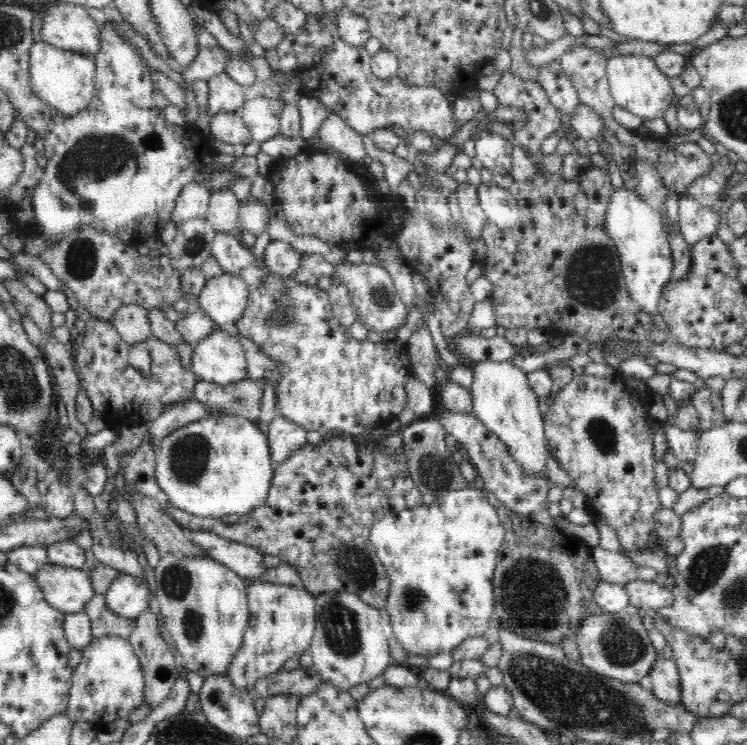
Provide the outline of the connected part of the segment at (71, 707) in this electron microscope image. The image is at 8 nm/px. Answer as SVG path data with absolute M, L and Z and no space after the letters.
M103 637L82 650L82 659L73 670L65 714L74 722L90 722L92 726L128 719L130 712L144 704L144 671L127 639Z

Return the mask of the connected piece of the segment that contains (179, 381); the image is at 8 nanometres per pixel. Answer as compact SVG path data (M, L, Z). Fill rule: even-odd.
M78 306L77 314L86 324L82 345L76 350L76 365L80 371L79 389L85 390L92 403L93 415L102 418L107 428L151 424L172 404L194 399L196 378L183 368L175 346L154 336L146 338L135 346L139 349L144 347L148 352L150 370L135 370L130 364L133 345L120 336L110 320L94 318L81 306Z

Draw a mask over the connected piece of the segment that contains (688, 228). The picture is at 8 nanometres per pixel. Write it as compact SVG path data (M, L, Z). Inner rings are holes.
M690 196L679 199L678 216L681 235L691 246L704 237L716 235L718 226L726 222L726 218L722 218L718 211L700 206Z

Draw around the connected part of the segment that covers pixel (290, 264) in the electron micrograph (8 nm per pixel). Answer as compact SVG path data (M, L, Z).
M271 241L264 251L265 270L276 276L293 275L301 265L302 254L284 241Z

